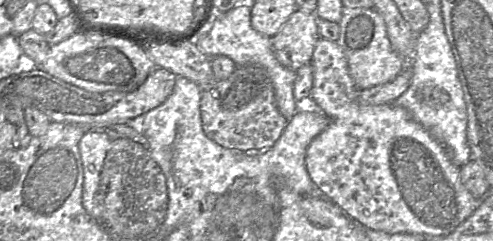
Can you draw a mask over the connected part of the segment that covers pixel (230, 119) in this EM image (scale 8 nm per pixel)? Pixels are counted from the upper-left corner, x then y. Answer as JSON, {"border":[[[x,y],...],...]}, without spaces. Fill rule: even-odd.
{"border":[[[254,64],[237,66],[224,80],[217,80],[202,92],[200,115],[206,136],[223,148],[262,152],[279,139],[288,120],[279,111],[271,79],[266,70]]]}

